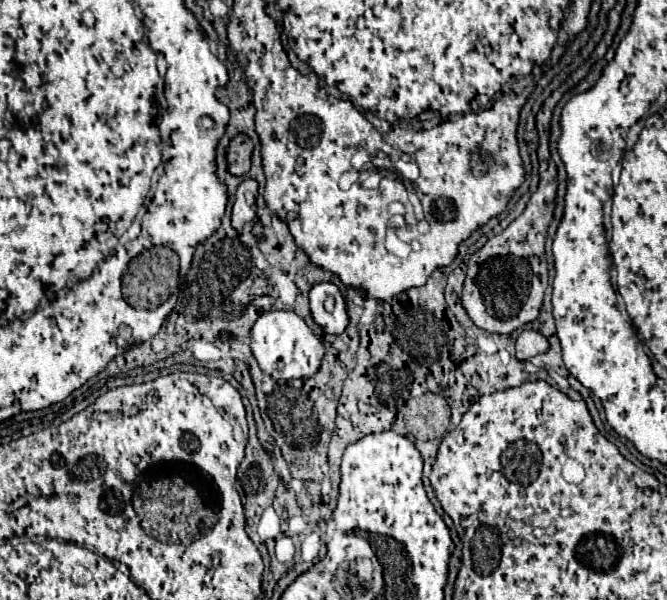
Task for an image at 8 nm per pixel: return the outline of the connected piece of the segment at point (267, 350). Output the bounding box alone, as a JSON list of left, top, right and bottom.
[252,310,326,380]

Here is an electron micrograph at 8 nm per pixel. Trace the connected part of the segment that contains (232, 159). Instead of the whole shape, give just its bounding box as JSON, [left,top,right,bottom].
[226,134,254,176]

